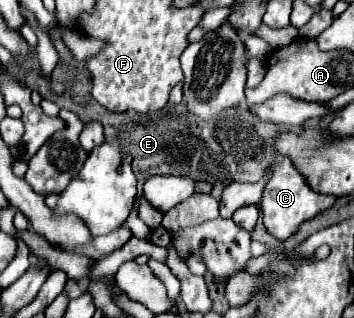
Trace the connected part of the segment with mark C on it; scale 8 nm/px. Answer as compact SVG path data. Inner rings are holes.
M283 156L271 170L271 178L265 184L265 194L261 198L261 206L263 206L263 222L267 226L267 230L279 238L285 240L289 238L293 232L297 232L297 226L301 226L305 220L315 218L319 212L331 208L335 204L335 196L327 196L327 194L319 194L313 192L307 184L307 178L295 168L295 164L291 162L291 158Z

